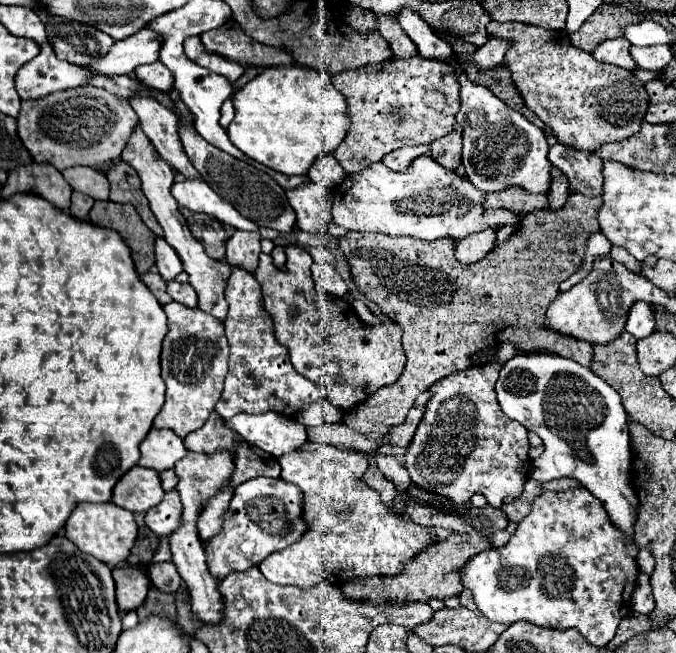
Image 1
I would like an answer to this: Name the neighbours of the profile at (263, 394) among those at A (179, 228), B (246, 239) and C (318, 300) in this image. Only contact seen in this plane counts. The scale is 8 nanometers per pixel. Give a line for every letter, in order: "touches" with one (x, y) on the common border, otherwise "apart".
A: touches (224, 295)
B: touches (243, 269)
C: touches (278, 338)

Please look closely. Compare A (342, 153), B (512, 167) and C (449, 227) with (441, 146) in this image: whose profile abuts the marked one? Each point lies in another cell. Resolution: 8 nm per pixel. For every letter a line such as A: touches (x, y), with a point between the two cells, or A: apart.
A: touches (442, 136)
B: touches (461, 143)
C: touches (440, 163)

